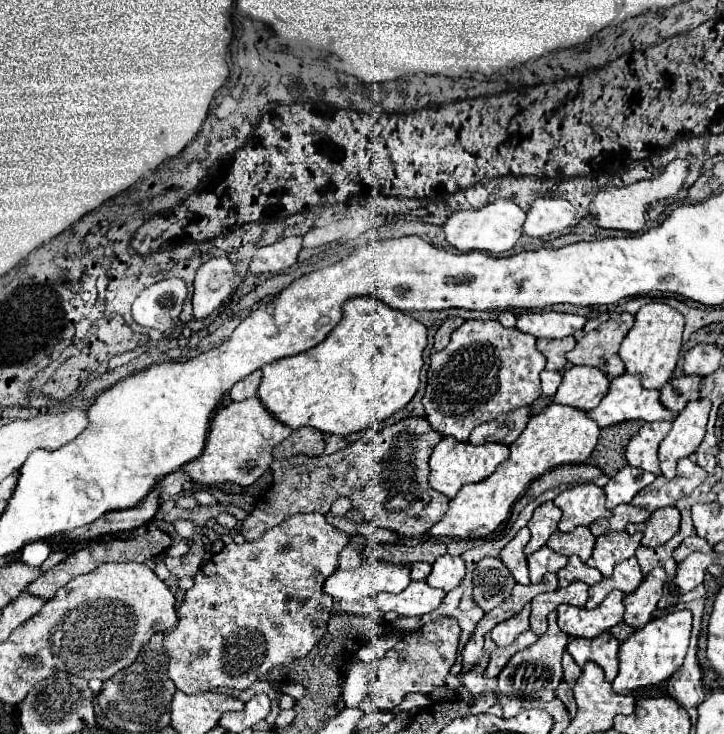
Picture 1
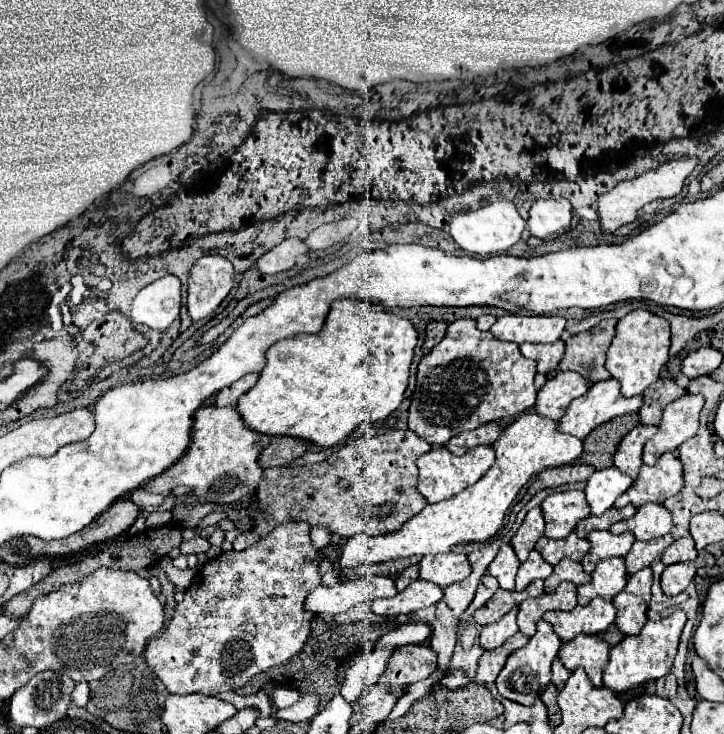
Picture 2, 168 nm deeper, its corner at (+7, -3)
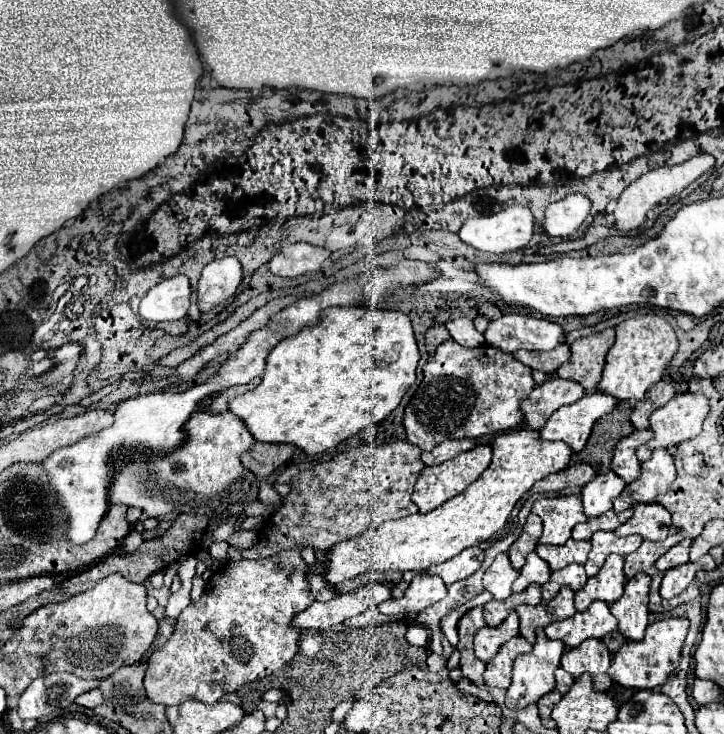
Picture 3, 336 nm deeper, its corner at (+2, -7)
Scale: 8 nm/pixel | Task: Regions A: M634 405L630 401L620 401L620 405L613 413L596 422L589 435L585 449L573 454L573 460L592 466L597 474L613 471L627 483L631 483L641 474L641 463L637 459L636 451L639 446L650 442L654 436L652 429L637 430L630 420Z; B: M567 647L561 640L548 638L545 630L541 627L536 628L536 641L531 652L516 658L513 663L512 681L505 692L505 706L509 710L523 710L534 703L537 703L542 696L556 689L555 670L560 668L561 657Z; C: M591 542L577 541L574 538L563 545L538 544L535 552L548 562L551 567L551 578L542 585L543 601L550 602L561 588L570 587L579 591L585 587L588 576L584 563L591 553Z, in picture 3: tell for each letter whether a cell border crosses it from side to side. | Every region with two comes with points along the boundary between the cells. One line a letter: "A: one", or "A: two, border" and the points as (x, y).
A: two, border (636, 429), (616, 444), (610, 462), (612, 470)
B: one
C: two, border (583, 565), (573, 562), (552, 571)

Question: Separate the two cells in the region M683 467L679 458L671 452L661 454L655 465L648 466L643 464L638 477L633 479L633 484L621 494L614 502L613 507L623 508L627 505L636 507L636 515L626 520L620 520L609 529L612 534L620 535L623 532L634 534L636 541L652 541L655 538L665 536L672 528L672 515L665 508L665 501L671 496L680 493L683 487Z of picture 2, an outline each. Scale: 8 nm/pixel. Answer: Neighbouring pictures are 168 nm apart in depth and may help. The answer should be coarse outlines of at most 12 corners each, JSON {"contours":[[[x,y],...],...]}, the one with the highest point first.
{"contours":[[[671,452],[643,464],[613,507],[664,504],[680,493],[683,467]],[[648,502],[636,515],[620,520],[612,534],[634,534],[636,541],[652,541],[672,528],[664,504]]]}

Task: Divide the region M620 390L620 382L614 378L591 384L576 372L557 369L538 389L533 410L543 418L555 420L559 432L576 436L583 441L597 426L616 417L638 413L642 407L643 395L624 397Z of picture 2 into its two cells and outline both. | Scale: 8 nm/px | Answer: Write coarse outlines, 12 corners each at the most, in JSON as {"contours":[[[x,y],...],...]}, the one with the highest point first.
{"contours":[[[557,369],[538,389],[533,410],[560,420],[590,381]],[[620,382],[591,384],[556,421],[583,441],[597,426],[638,413],[643,395],[624,397]]]}

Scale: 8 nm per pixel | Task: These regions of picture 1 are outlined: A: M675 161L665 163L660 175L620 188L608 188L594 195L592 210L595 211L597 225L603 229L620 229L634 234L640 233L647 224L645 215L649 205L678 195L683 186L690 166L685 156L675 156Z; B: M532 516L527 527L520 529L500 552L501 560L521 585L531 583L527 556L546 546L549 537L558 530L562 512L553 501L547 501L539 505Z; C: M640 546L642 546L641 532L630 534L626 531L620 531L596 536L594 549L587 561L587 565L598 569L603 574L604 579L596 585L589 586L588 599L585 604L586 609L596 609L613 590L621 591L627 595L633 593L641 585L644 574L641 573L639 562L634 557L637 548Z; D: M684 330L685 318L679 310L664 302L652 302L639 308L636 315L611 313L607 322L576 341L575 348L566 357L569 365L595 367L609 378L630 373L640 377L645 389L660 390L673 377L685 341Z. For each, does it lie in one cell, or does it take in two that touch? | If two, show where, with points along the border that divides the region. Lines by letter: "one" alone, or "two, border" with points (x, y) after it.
A: one
B: two, border (527, 526), (529, 540), (523, 547), (526, 556)
C: two, border (633, 556), (620, 561), (611, 573), (604, 578)
D: two, border (634, 315), (632, 327), (622, 339), (618, 349), (618, 357), (626, 371)

